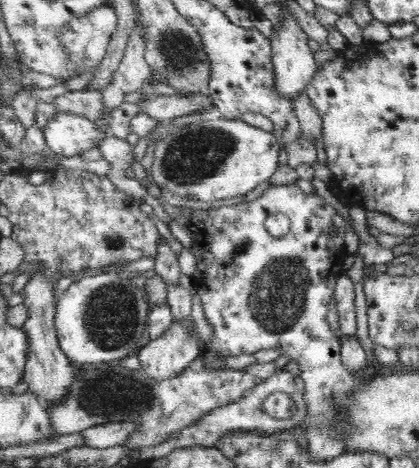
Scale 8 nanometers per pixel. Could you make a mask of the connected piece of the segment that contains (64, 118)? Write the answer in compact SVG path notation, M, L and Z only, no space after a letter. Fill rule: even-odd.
M60 112L56 114L49 124L44 128L44 138L46 144L59 156L79 156L88 150L100 148L101 142L105 140L108 129L103 130L98 127L96 121L89 120L74 112Z

